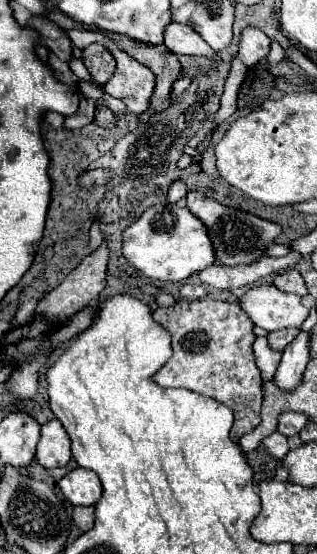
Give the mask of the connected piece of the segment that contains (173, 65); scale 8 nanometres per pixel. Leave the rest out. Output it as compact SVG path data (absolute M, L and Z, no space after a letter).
M90 29L90 31L100 33L100 35L108 37L110 41L114 41L118 49L126 51L138 63L144 63L156 75L156 89L158 91L154 91L154 95L152 95L152 103L148 109L150 115L156 115L156 113L170 107L170 103L172 103L170 87L178 79L182 65L174 53L170 53L166 49L166 45L142 45L130 37L105 32L102 29Z

